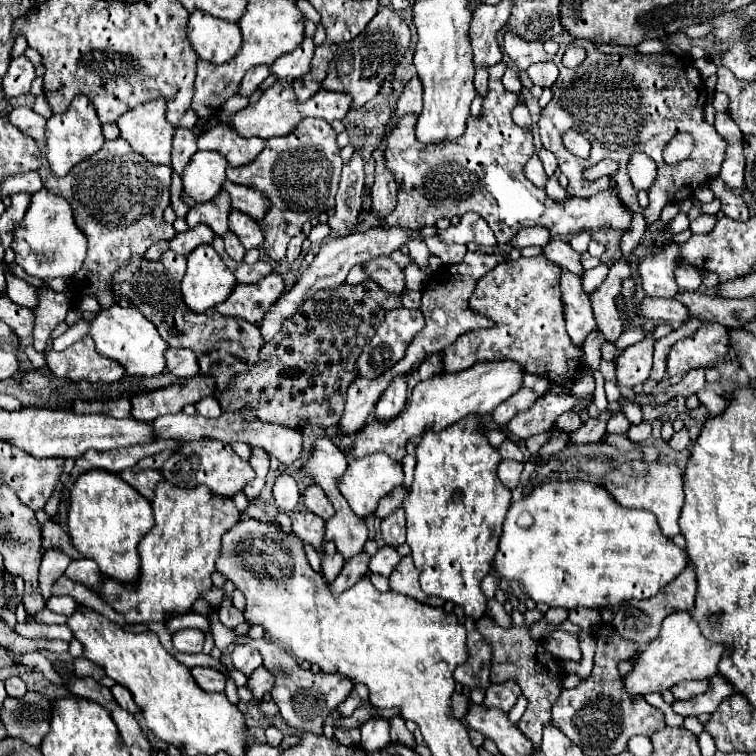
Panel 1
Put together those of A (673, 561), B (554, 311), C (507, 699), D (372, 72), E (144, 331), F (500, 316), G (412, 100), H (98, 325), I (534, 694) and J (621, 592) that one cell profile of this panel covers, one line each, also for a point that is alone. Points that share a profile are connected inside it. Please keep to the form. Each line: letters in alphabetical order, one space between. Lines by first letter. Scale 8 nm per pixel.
A J
B F
C
D
E H
G
I

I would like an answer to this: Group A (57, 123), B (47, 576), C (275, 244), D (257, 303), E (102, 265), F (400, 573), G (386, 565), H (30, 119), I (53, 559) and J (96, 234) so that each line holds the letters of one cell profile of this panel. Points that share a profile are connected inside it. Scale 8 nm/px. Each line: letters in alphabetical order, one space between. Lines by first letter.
A
B I
C
D
E J
F
G
H

